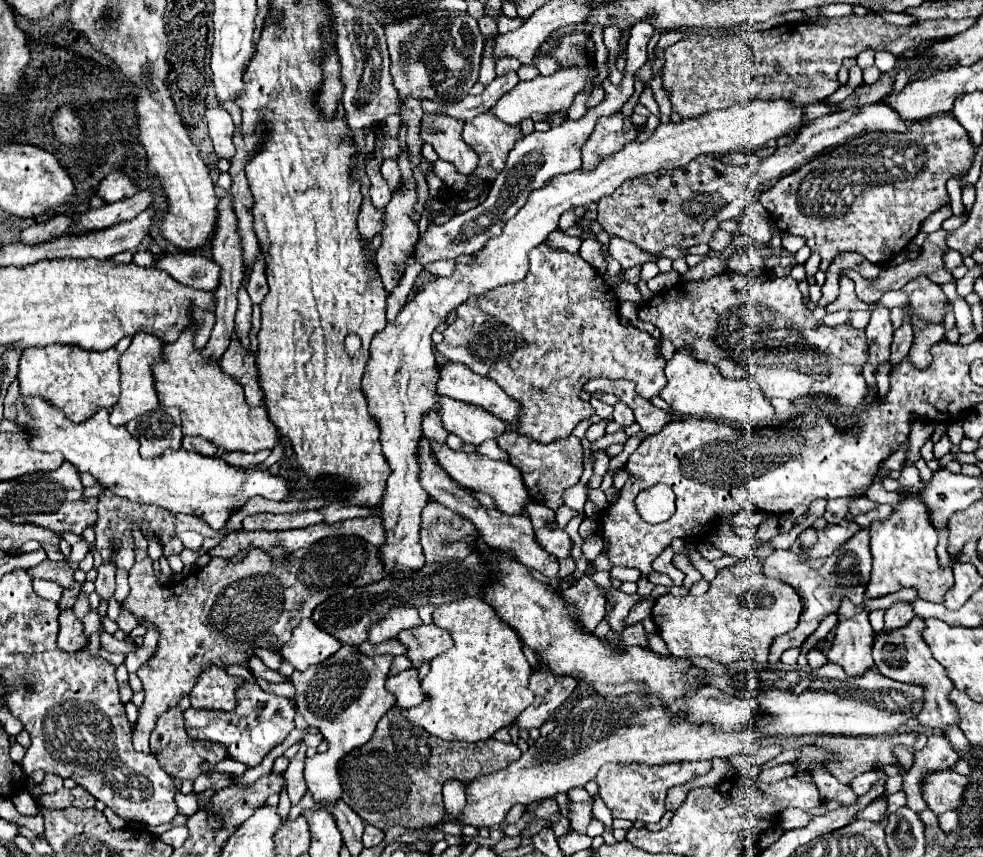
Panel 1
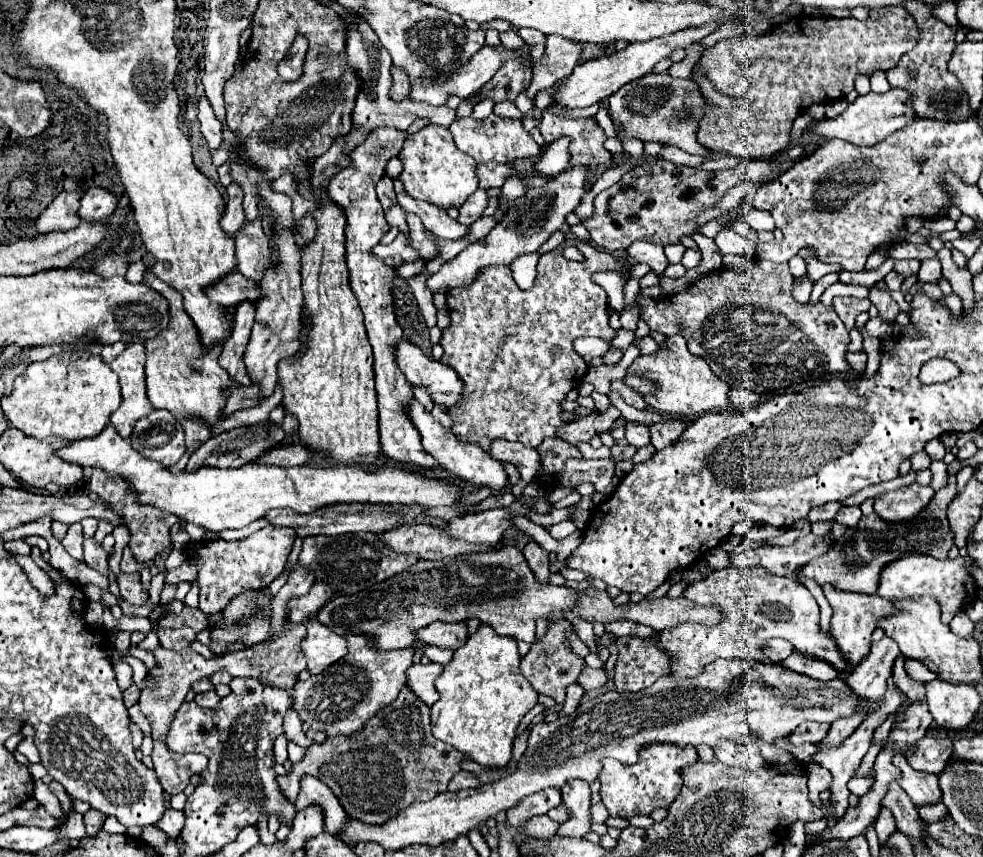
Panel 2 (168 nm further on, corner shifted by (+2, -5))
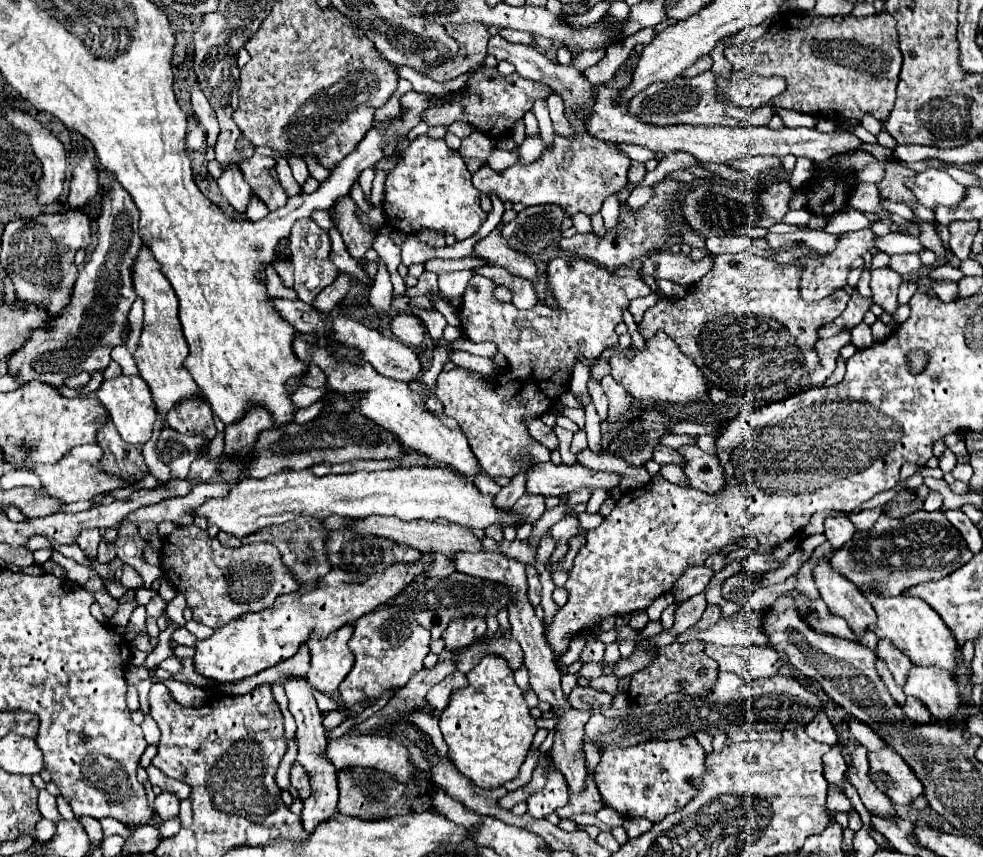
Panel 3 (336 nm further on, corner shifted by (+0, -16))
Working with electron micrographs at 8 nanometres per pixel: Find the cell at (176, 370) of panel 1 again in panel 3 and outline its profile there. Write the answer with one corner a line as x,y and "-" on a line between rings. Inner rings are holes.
144,244
132,264
132,284
136,296
144,300
144,326
132,358
140,370
140,376
150,386
158,412
166,414
170,410
170,404
176,404
178,400
182,400
182,396
198,396
200,390
184,366
184,360
188,356
188,344
184,340
184,332
178,320
176,294
172,290
172,284
162,276
150,248

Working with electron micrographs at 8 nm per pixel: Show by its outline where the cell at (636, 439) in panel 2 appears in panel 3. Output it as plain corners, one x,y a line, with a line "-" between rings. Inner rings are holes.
660,446
660,448
654,448
654,462
658,462
660,466
662,466
662,464
684,466
684,456
682,456
678,450
674,450
674,448

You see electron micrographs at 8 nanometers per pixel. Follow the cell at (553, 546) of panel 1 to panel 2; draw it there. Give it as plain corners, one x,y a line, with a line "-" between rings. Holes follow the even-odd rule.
534,539
528,541
528,545
522,549
530,569
536,573
536,577
540,577
540,581
548,581
548,565
550,565
550,553
546,549
542,549
-
544,577
544,579
542,579

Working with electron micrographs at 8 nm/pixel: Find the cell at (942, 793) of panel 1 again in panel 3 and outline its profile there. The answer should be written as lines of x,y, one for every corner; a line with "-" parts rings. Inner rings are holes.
882,748
878,752
868,752
868,778
896,804
910,804
916,796
924,792
922,784
910,770
910,766
892,750

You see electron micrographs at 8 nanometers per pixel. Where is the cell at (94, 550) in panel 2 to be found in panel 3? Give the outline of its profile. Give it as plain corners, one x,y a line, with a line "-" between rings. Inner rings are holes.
98,528
82,530
82,532
76,536
76,544
84,550
84,554
88,554
90,558
96,558
98,544
100,544
100,532
98,532

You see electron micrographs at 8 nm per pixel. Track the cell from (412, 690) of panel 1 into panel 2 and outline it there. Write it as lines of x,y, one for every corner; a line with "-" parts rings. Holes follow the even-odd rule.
418,663
418,665
412,665
412,667
406,669
406,685
426,705
432,705
432,703
438,701
434,681
440,675
440,669
442,669
440,663
428,663
428,665

